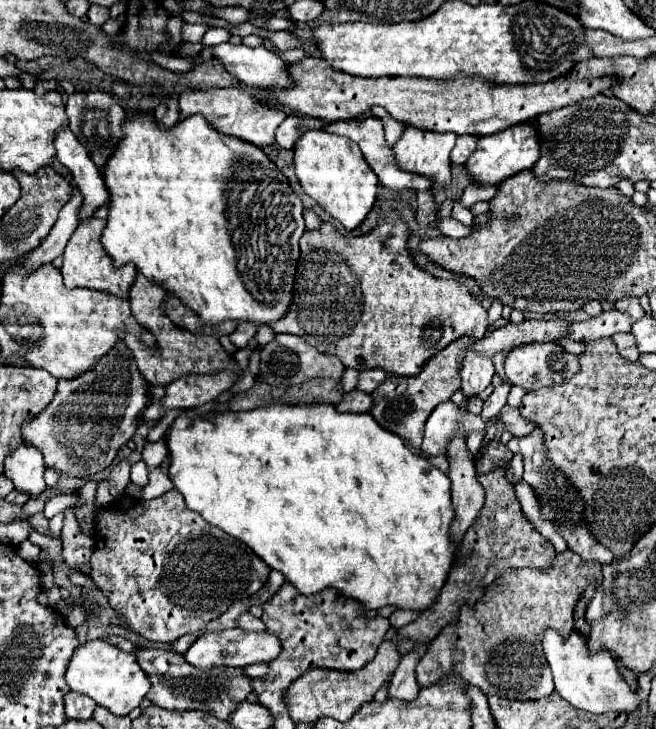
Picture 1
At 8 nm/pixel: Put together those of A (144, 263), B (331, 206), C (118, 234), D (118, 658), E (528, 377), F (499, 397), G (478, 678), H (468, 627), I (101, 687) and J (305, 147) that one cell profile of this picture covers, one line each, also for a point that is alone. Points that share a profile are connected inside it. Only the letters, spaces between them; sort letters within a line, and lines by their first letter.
A C
B J
D I
E
F
G H

